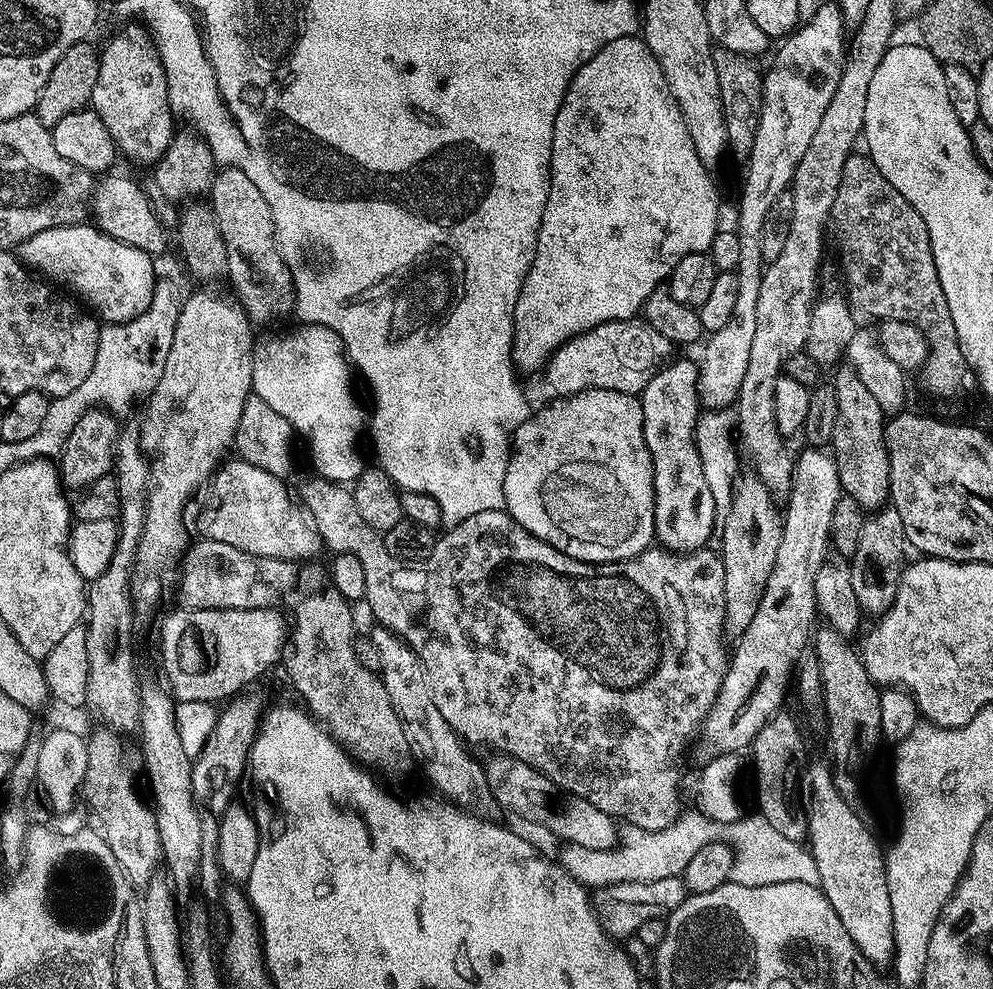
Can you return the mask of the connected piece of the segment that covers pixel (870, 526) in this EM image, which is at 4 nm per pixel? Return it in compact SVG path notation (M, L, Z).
M884 506L873 511L863 521L857 549L850 557L850 582L854 586L854 598L858 598L861 613L883 613L895 598L896 586L900 583L902 565L905 563L904 548L906 549L906 541L902 530L902 518L898 518L896 508Z

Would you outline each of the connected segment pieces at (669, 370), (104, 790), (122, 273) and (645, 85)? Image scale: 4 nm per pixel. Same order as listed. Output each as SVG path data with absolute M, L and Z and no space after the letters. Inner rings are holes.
M676 360L665 363L659 372L650 378L644 391L639 393L644 419L644 441L650 450L654 486L650 489L650 500L654 506L655 539L659 547L670 551L699 552L709 543L712 527L718 524L718 506L713 502L709 487L702 474L701 462L696 449L696 421L702 412L700 402L700 370L695 363L688 360Z
M105 732L106 734L96 734L93 737L90 736L87 739L88 743L88 768L86 768L86 774L83 778L82 787L80 789L80 796L81 799L84 798L87 806L90 808L92 815L88 818L87 827L89 831L98 834L100 838L104 841L104 844L110 846L111 854L114 858L118 860L118 864L120 866L120 870L124 872L129 880L129 883L133 886L138 888L147 887L149 881L151 881L157 872L157 868L159 867L161 861L161 842L158 841L158 828L157 828L157 820L154 818L154 814L152 812L151 807L144 801L144 803L138 800L138 792L134 786L134 772L131 766L126 763L124 758L124 754L122 752L122 744L121 742L115 737L117 736L115 733L112 732Z
M88 222L42 230L34 234L34 238L26 238L26 242L22 242L19 246L18 259L21 264L31 269L33 273L39 274L45 281L76 288L77 294L81 296L79 299L101 321L110 324L125 324L127 320L133 320L142 315L152 301L158 279L156 268L152 265L153 257L149 253L138 250L126 242L118 242L110 238L105 232L101 232L99 228Z
M633 34L611 40L602 51L594 54L594 58L590 58L590 62L586 62L576 71L576 77L568 88L566 98L558 110L558 118L554 122L552 177L548 201L538 230L538 242L536 247L531 249L532 265L522 282L522 290L514 306L512 363L521 373L532 372L535 368L536 371L543 369L548 357L566 341L606 320L631 320L639 317L652 291L667 281L674 266L678 266L678 262L686 258L686 254L708 251L708 247L714 242L716 233L721 227L720 196L716 193L716 184L712 181L712 176L713 173L704 165L702 158L698 158L698 150L694 150L694 142L690 142L690 130L686 130L682 110L662 74L660 60L654 58L654 54L639 35Z

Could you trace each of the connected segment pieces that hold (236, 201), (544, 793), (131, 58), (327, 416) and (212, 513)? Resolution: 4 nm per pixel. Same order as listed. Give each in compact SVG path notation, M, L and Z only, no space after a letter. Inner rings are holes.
M221 167L212 180L210 207L216 215L218 230L222 230L222 242L226 242L227 283L232 283L235 299L249 320L260 326L282 319L287 312L289 315L296 302L292 275L280 253L270 206L266 206L258 186L240 168Z
M507 754L493 755L493 760L486 764L488 773L488 791L491 799L496 799L508 812L513 812L516 816L521 816L524 820L529 820L532 824L541 824L548 832L553 832L558 839L564 840L568 844L577 844L586 850L598 850L599 852L611 851L618 842L618 828L612 817L602 814L598 806L590 806L590 802L566 798L565 793L559 791L555 784L547 776L537 772L535 768L528 764L523 764L520 760L514 760Z
M136 22L125 24L128 25L108 45L103 45L90 108L106 122L106 130L110 130L123 155L125 152L136 164L154 166L166 154L174 135L166 70L149 29Z
M301 323L300 328L289 332L280 332L277 336L264 336L255 341L254 359L256 376L264 376L262 395L266 406L274 406L277 414L282 414L286 422L292 424L293 433L304 439L308 447L308 456L312 459L312 468L317 477L330 480L333 484L347 485L360 477L366 467L366 461L360 457L360 435L366 432L366 408L360 405L356 392L352 389L353 369L346 359L344 345L336 332L321 324Z
M232 458L221 463L210 480L212 496L205 498L204 509L200 512L199 535L206 540L226 542L226 546L238 546L238 550L275 560L301 562L318 555L322 552L320 535L284 484L281 477L258 470L258 466L250 466L250 462L245 460Z

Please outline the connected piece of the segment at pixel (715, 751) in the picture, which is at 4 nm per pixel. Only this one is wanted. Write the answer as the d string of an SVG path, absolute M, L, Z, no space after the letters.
M824 450L807 451L794 460L792 484L786 495L788 509L785 507L782 512L784 529L782 542L778 542L778 558L774 558L774 570L770 570L770 578L766 578L764 593L754 618L750 618L750 626L746 626L731 649L724 684L710 714L702 721L704 752L708 758L724 753L740 754L751 745L758 730L781 711L780 703L788 682L790 686L790 673L810 644L812 622L818 616L814 582L830 554L831 519L842 491L833 457Z

